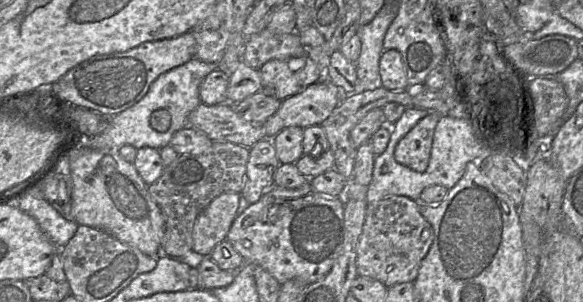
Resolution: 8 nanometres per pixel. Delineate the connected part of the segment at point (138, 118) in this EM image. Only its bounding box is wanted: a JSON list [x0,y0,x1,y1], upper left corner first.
[85,58,217,150]

